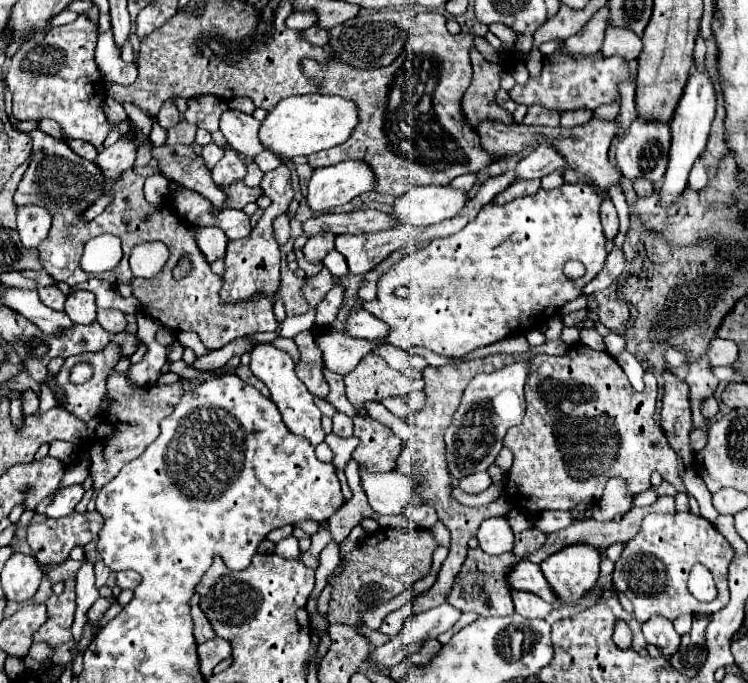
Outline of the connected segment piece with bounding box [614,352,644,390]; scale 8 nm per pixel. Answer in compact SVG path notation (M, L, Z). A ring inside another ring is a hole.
M620 352L618 356L614 356L614 360L622 366L626 376L630 378L630 384L634 386L634 390L644 390L644 380L642 380L644 368L640 366L640 362L630 352Z

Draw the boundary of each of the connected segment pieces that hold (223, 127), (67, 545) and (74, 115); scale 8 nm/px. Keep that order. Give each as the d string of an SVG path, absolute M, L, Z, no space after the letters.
M226 110L220 116L220 132L224 134L226 142L248 158L264 152L264 146L258 140L258 128L260 122L254 116L238 110Z
M72 512L68 516L62 518L40 518L40 520L32 520L32 524L28 526L28 544L32 548L32 554L36 556L36 560L40 564L64 564L68 560L68 554L74 546L86 546L90 540L94 540L100 532L104 524L104 518L100 512Z
M78 16L66 26L52 28L46 36L36 36L30 42L20 44L6 74L6 84L12 92L12 116L16 120L34 122L52 118L60 124L64 140L80 138L100 146L110 134L112 124L102 110L106 90L94 62L96 40L96 26L86 16Z

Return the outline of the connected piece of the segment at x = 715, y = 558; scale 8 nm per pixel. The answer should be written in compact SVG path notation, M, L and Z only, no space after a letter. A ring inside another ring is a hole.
M692 512L648 514L646 528L640 528L640 534L636 534L636 538L626 544L620 560L616 562L614 586L634 604L636 618L640 624L644 624L656 614L668 620L676 620L682 614L714 614L722 610L730 598L726 584L730 562L732 546L728 546L728 540L706 518L694 516ZM694 564L702 564L712 570L718 588L718 596L712 602L700 602L688 592L686 582ZM660 570L664 570L662 576L658 576Z

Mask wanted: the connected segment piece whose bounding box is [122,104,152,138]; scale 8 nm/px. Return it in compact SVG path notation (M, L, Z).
M122 104L122 106L126 110L126 114L128 114L128 118L136 124L136 128L140 128L140 132L148 138L150 130L152 130L152 120L138 106L134 106L134 104Z

